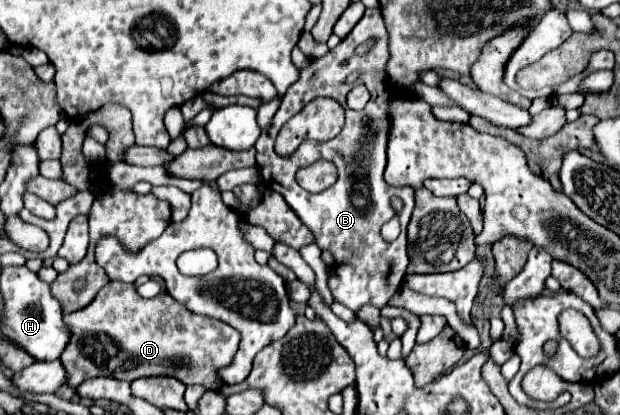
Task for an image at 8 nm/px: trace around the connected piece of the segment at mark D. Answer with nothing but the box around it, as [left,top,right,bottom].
[59,282,239,390]

